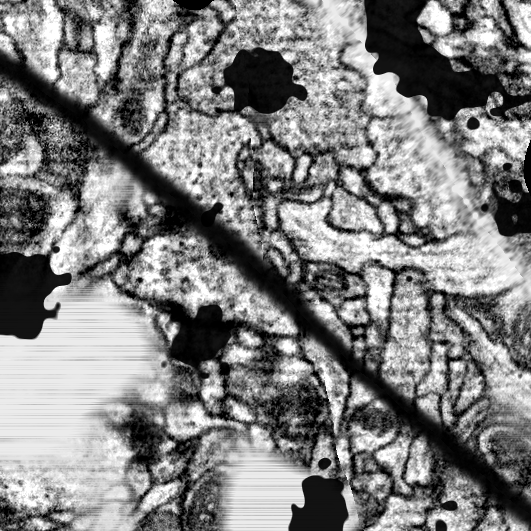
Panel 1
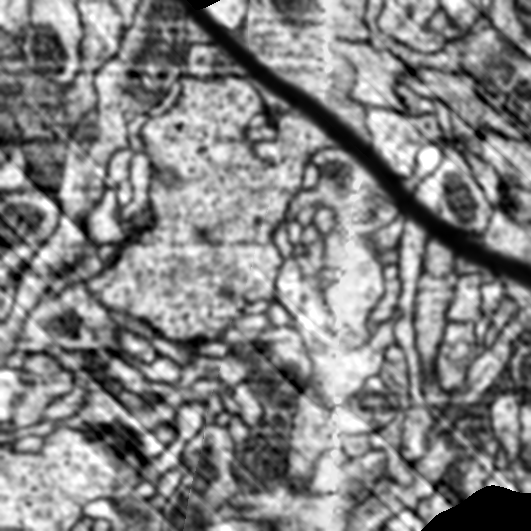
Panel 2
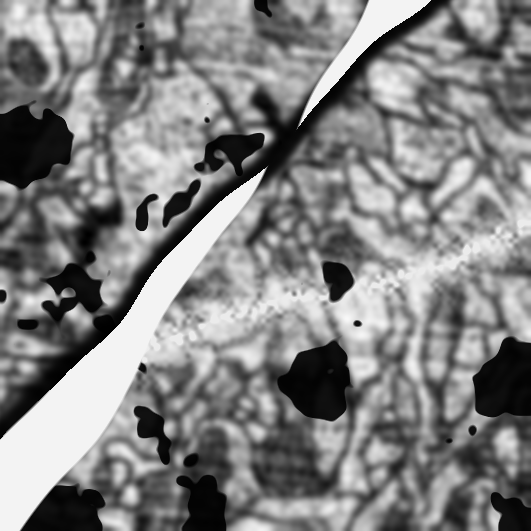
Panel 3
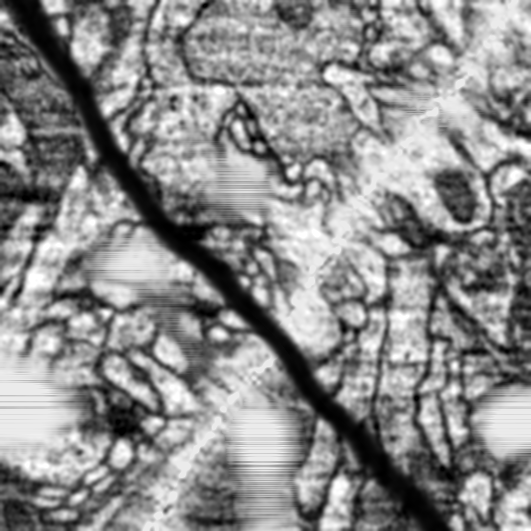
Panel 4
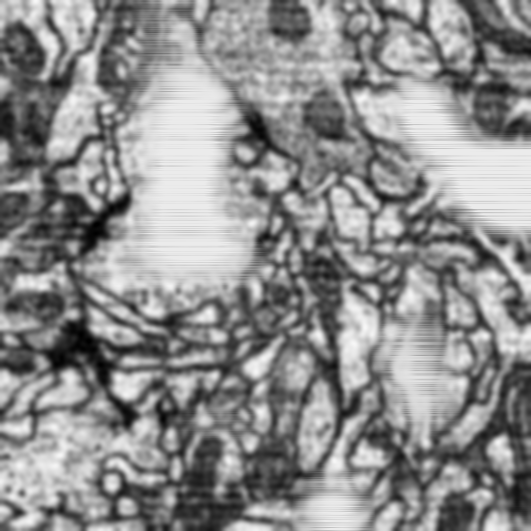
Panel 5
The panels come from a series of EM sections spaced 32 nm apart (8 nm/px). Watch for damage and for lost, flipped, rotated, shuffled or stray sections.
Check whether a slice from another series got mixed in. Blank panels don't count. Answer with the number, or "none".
none

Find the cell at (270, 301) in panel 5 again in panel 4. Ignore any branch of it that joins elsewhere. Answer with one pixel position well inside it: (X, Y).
(260, 295)

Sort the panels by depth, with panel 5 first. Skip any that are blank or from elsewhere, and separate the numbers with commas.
5, 3, 2, 1, 4

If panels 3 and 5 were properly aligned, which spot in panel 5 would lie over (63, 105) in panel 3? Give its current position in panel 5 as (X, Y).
(64, 93)

